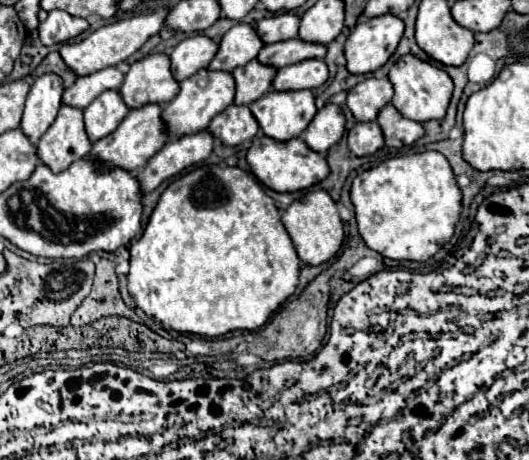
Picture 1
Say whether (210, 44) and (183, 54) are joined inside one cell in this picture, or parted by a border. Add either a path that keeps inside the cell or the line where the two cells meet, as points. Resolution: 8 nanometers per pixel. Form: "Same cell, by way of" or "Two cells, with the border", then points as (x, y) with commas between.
Same cell, by way of (194, 49)

